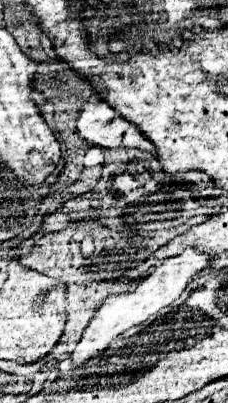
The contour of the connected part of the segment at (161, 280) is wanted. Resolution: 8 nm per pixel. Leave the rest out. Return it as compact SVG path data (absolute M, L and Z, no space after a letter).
M186 248L182 254L178 256L172 256L172 258L166 258L162 260L154 270L152 274L148 274L138 286L134 292L128 292L128 294L112 294L108 296L100 308L96 308L92 320L88 322L86 330L82 332L82 338L76 346L76 350L70 354L70 366L72 368L80 368L82 364L86 364L90 358L102 354L108 344L112 342L112 338L120 336L122 332L126 332L128 328L132 326L138 326L142 324L144 320L148 320L152 314L156 314L158 310L170 306L186 288L186 284L192 280L194 274L198 274L200 270L204 270L208 264L210 264L212 256L206 254L206 252L196 252L196 248Z

